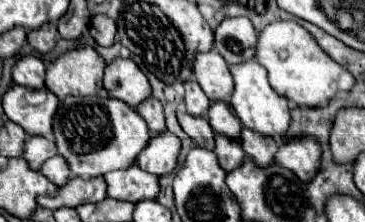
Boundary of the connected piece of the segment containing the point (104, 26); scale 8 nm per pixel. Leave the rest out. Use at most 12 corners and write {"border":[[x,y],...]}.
{"border":[[93,16],[89,28],[99,46],[115,42],[115,22]]}

